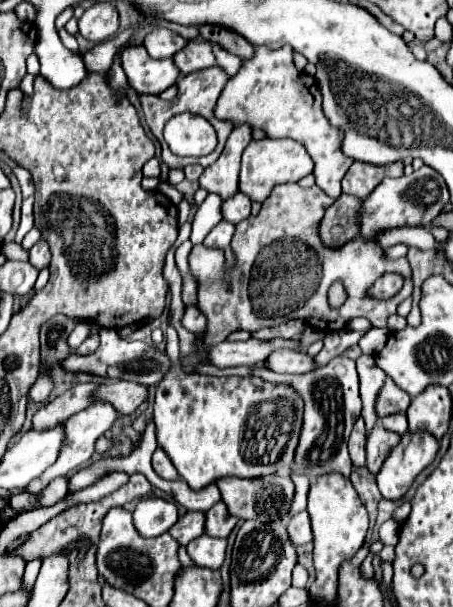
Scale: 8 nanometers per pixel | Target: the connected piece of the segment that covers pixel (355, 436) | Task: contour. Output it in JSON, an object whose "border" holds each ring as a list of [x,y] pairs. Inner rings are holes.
{"border":[[[359,417],[355,421],[355,427],[353,427],[353,433],[351,433],[351,439],[349,439],[349,455],[351,455],[351,461],[353,465],[365,465],[365,421],[363,417]]]}

